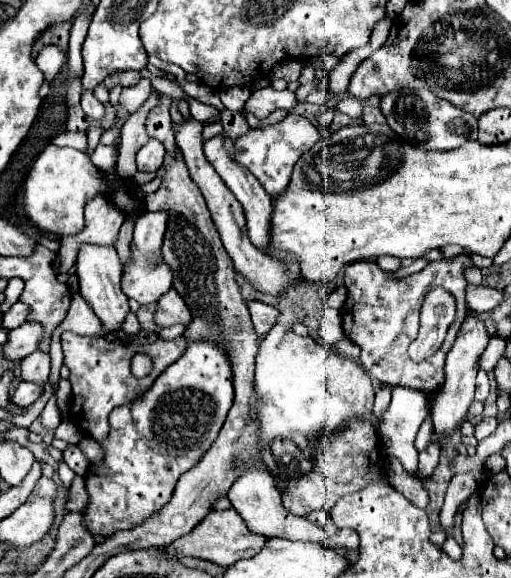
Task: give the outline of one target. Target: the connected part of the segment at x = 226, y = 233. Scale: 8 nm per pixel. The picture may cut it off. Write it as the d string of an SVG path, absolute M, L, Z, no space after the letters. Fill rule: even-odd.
M194 119L186 121L182 125L174 125L176 145L180 147L180 151L184 155L184 161L190 169L190 177L198 185L198 189L202 191L202 195L206 199L206 205L212 213L212 221L220 233L224 249L228 251L230 259L234 261L236 271L240 271L258 291L278 295L290 283L290 279L286 277L286 269L282 269L282 265L278 265L278 261L274 261L270 257L262 257L262 253L258 253L258 249L254 249L254 245L250 245L250 239L246 237L246 217L242 213L242 205L238 205L236 197L230 193L230 189L226 189L226 185L222 185L222 179L218 177L218 173L214 171L214 167L206 161L206 157L202 153L202 127L204 125Z

